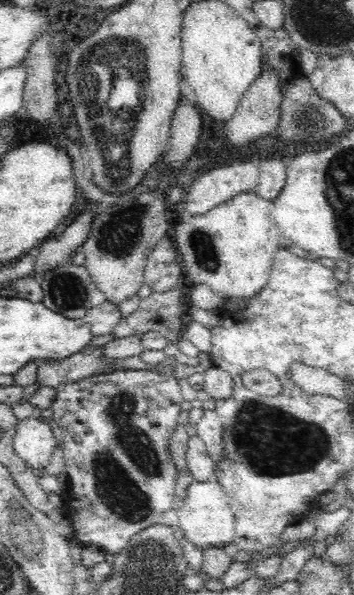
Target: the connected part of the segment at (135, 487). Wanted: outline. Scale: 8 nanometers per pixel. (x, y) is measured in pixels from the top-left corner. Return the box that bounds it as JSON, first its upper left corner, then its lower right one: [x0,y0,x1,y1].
[53,369,184,555]

